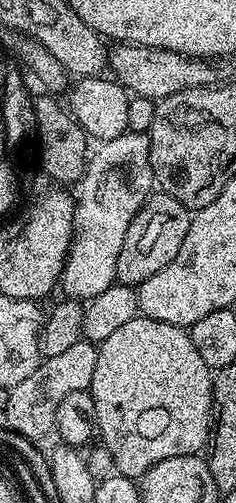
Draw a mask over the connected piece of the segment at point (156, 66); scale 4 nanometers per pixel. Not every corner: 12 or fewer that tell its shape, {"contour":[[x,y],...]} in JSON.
{"contour":[[116,43],[107,68],[129,94],[158,102],[217,84],[215,64]]}

